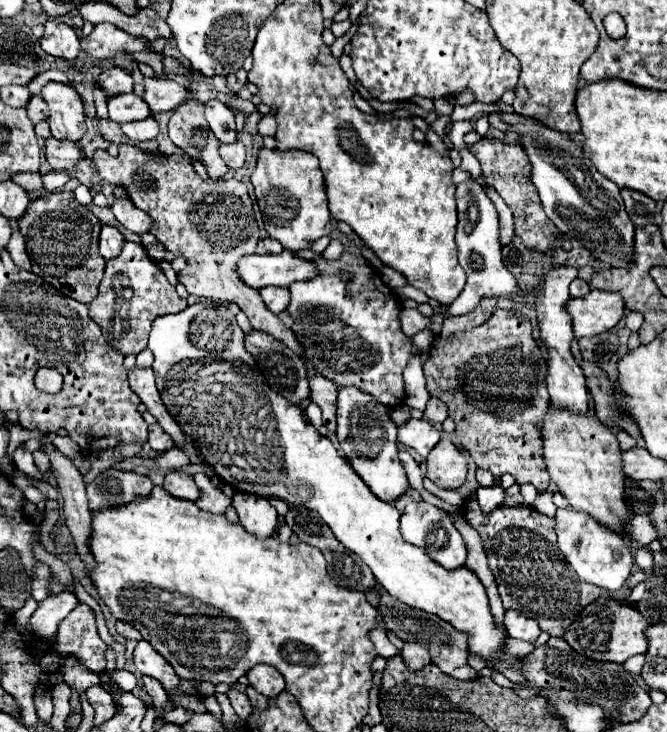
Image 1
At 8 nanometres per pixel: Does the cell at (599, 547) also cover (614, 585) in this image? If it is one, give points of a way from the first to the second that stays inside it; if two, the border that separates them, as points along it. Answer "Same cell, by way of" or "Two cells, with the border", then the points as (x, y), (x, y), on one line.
Same cell, by way of (596, 567)

